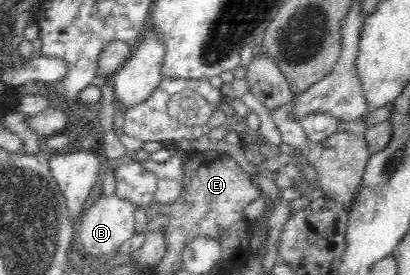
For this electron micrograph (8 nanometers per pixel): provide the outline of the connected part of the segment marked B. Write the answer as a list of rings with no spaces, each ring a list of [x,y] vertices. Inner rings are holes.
[[[112,194],[111,196],[101,195],[96,199],[89,209],[85,211],[85,215],[81,220],[80,229],[78,229],[78,237],[76,244],[78,250],[82,251],[89,257],[110,257],[115,255],[120,246],[132,237],[135,233],[134,229],[134,211],[136,206],[132,202],[124,200]]]

